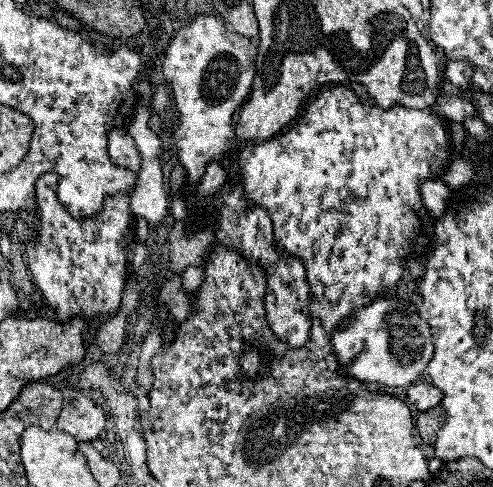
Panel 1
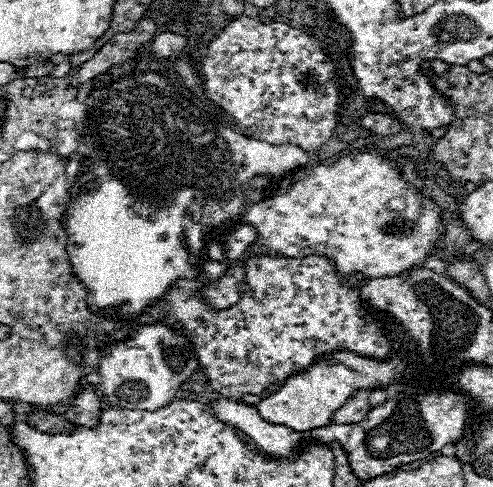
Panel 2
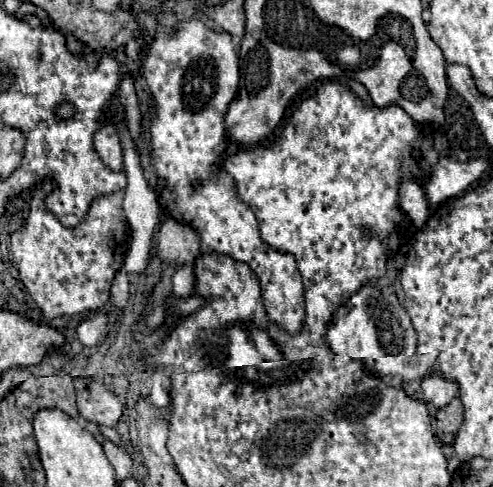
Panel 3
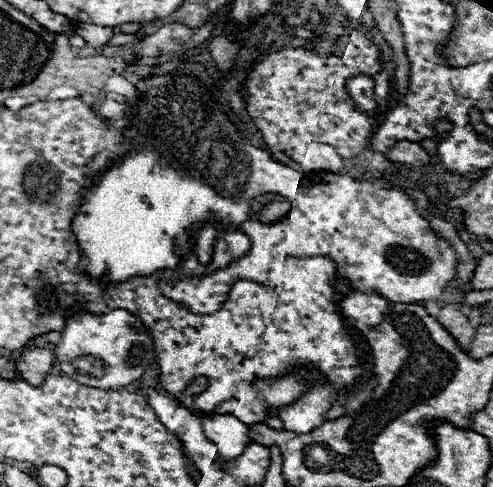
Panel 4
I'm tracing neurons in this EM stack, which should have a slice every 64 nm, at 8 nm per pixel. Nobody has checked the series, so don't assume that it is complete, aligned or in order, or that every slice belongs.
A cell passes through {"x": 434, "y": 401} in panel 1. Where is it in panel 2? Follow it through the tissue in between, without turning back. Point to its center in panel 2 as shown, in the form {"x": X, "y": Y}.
{"x": 83, "y": 411}

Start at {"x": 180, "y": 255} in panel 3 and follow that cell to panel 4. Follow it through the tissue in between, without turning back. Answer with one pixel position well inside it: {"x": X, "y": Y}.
{"x": 273, "y": 211}

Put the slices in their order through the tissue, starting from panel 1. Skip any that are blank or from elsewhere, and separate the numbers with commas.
1, 3, 4, 2

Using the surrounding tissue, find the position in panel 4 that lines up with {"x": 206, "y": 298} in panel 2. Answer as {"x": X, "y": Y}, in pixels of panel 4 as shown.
{"x": 185, "y": 299}

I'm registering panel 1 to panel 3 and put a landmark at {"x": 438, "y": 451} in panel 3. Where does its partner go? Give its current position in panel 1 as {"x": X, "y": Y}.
{"x": 419, "y": 450}

